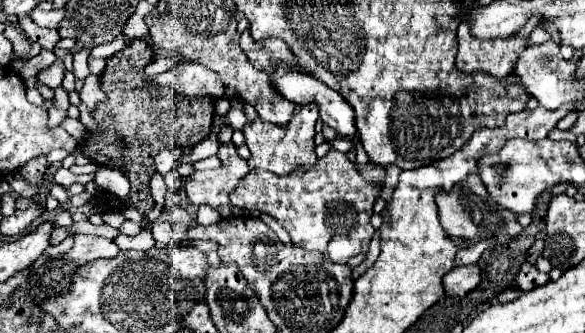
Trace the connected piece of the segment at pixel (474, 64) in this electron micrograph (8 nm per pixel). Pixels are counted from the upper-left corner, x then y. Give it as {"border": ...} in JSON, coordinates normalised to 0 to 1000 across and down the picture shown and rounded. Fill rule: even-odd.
{"border":[[[906,54],[906,60],[889,84],[889,96],[879,102],[879,114],[868,108],[868,114],[821,120],[821,114],[810,114],[810,108],[807,108],[803,72],[790,66],[790,72],[783,78],[783,138],[786,138],[786,144],[783,144],[783,162],[779,162],[779,198],[783,198],[783,210],[790,210],[790,216],[817,216],[817,210],[824,210],[824,216],[841,222],[844,234],[862,234],[862,228],[875,222],[875,204],[879,204],[879,192],[882,192],[882,180],[885,180],[885,168],[889,168],[889,156],[896,150],[896,132],[899,132],[906,96],[909,96],[920,72],[923,72],[920,54]]]}

